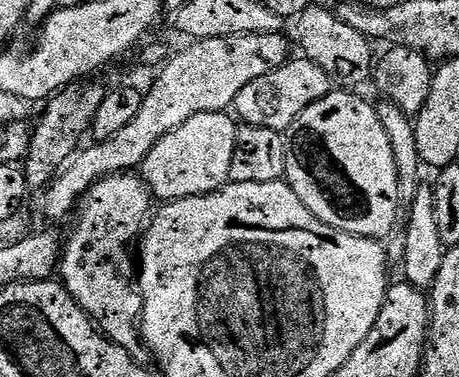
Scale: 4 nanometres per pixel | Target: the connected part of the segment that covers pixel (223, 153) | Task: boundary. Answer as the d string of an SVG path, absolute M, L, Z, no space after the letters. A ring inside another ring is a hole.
M206 112L193 114L189 122L181 122L177 130L162 136L157 146L149 150L149 158L145 158L141 166L141 175L151 187L152 197L156 201L166 202L204 196L228 183L239 127L234 115L227 112Z

